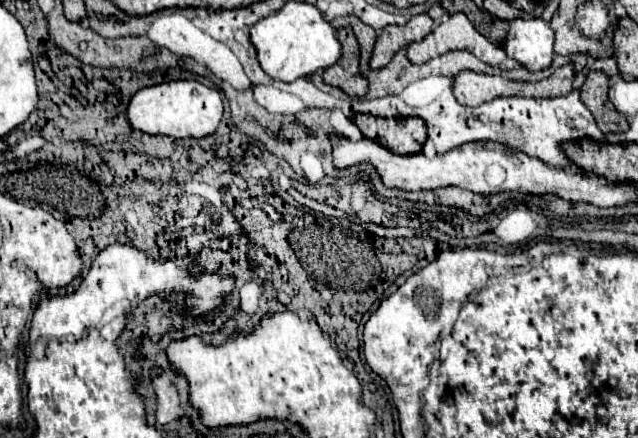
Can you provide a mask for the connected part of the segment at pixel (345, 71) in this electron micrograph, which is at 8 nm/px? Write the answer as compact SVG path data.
M341 27L337 37L343 45L343 55L339 63L325 69L325 83L341 87L351 97L363 97L367 93L367 79L359 71L359 43L351 31L351 27Z

